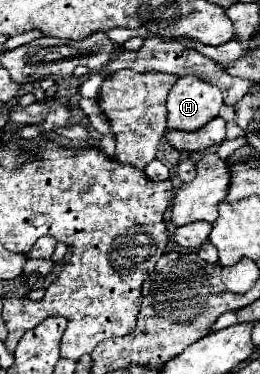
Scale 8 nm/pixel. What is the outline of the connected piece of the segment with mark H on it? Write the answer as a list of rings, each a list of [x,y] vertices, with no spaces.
[[[194,75],[180,77],[168,93],[168,131],[196,131],[214,119],[222,107],[218,87]]]

